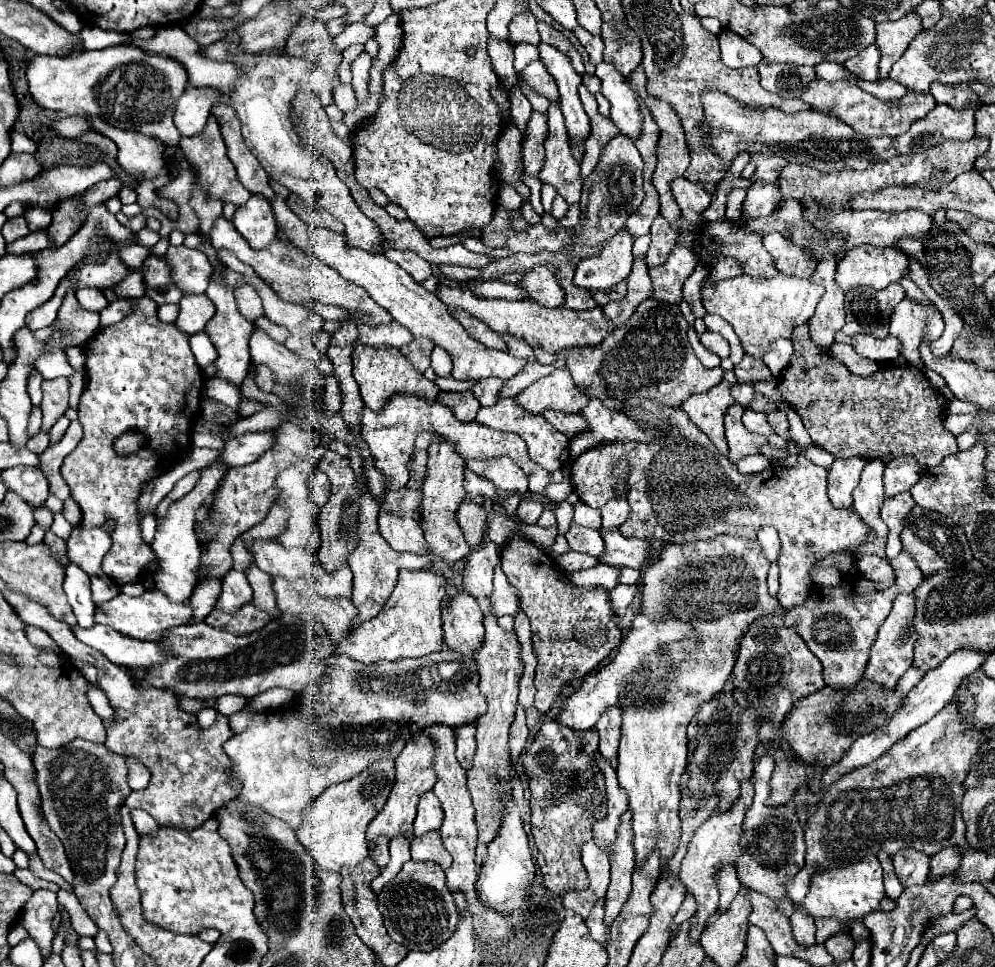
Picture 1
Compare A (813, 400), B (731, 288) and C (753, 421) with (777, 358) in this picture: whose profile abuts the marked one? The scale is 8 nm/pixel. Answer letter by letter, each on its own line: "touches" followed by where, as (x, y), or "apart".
A: touches (789, 359)
B: touches (772, 343)
C: apart

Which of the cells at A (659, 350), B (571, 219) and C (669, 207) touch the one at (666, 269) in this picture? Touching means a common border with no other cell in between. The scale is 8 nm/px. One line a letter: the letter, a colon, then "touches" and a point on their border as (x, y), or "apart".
A: touches (663, 300)
B: apart
C: apart

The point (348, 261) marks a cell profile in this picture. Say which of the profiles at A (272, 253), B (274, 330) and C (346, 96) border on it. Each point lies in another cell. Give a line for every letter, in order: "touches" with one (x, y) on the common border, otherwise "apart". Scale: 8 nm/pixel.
A: touches (354, 282)
B: apart
C: apart

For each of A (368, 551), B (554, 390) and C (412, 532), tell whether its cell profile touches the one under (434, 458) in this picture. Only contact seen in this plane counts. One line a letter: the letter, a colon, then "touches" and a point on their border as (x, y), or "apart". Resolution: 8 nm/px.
A: touches (433, 557)
B: apart
C: touches (419, 524)

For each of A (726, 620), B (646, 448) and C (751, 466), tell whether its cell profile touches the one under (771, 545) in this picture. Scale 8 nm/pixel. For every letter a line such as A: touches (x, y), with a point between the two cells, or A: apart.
A: touches (762, 551)
B: touches (778, 536)
C: apart

